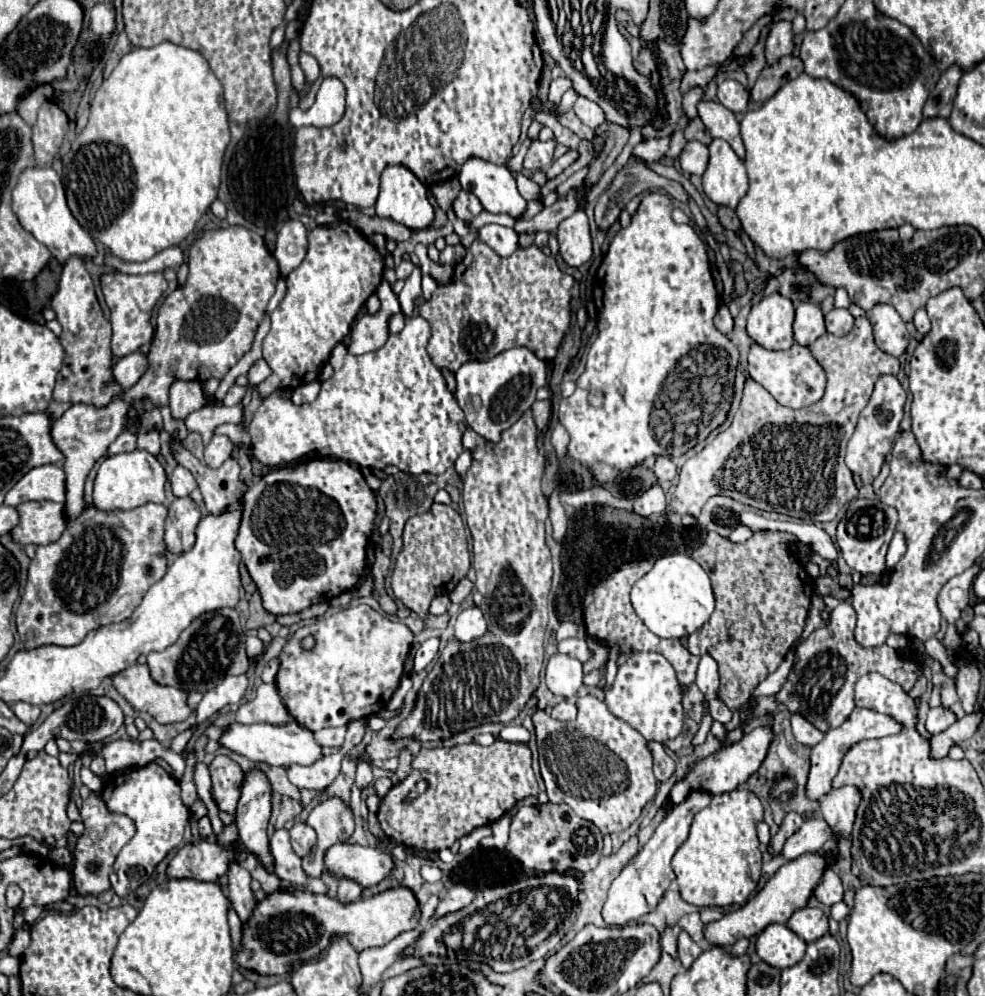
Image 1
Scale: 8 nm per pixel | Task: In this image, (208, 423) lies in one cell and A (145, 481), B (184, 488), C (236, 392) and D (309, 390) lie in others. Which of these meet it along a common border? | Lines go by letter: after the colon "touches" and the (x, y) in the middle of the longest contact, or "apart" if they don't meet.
A: apart
B: apart
C: touches (231, 405)
D: apart

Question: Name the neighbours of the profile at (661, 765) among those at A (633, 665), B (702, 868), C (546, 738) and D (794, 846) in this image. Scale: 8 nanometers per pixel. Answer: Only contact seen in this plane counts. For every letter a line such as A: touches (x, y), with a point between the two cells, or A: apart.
A: touches (656, 741)
B: apart
C: touches (652, 762)
D: apart

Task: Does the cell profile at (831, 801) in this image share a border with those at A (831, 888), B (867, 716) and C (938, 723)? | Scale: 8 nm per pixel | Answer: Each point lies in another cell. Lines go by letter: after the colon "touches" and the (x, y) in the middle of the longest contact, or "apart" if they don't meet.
A: apart
B: touches (825, 793)
C: apart

